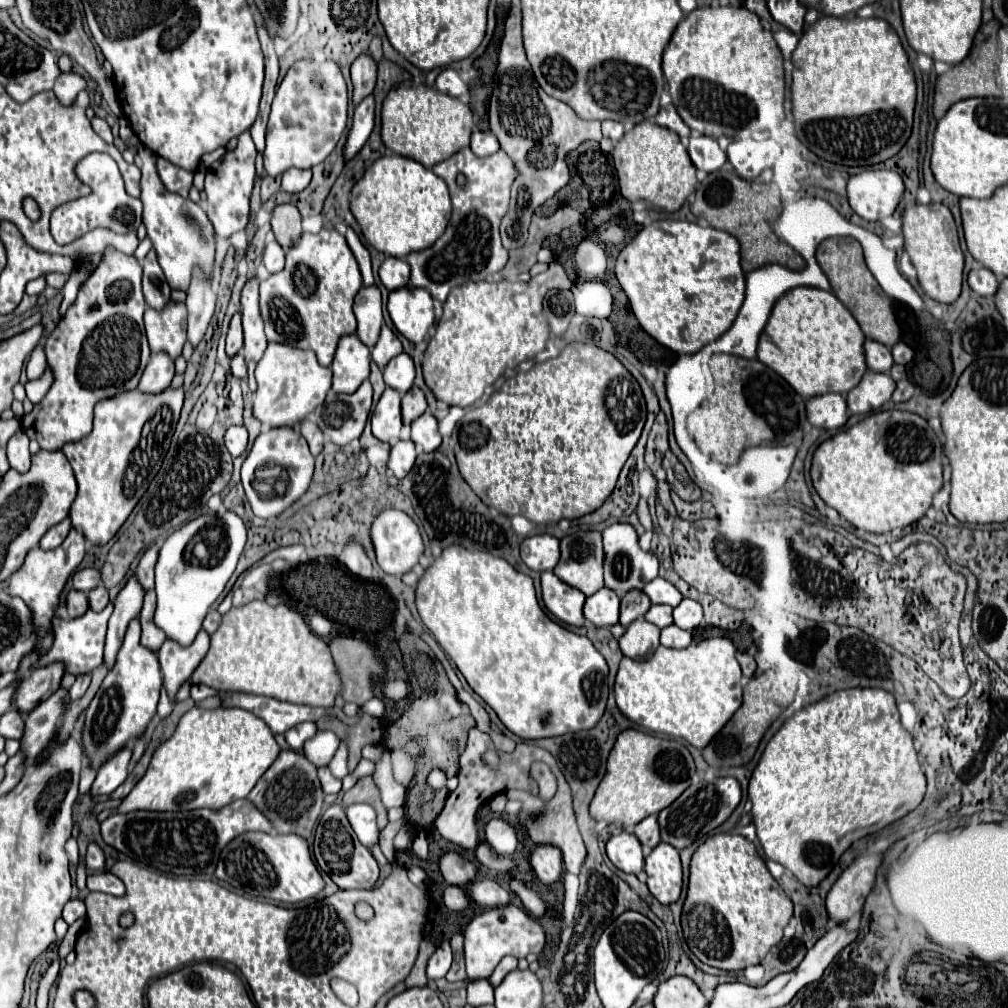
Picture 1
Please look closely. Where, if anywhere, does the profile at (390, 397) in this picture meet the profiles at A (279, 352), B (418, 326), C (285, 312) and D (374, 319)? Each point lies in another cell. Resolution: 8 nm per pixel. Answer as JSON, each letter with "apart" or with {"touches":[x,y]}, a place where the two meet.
{"A":"apart","B":"apart","C":"apart","D":"apart"}

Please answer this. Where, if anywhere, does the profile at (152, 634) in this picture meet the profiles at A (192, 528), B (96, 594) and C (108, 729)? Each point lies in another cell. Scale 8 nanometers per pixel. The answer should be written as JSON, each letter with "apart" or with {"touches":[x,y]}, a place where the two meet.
{"A":{"touches":[154,613]},"B":"apart","C":{"touches":[140,637]}}

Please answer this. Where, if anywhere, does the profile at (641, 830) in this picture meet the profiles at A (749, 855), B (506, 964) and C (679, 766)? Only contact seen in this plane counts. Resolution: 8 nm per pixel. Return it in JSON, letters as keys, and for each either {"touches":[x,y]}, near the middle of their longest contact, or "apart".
{"A":"apart","B":"apart","C":{"touches":[644,818]}}

